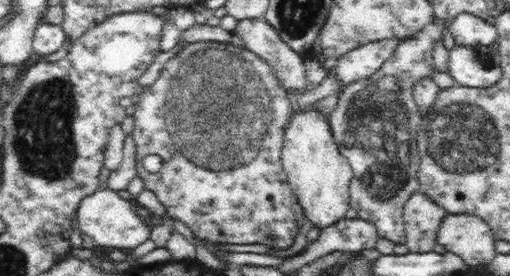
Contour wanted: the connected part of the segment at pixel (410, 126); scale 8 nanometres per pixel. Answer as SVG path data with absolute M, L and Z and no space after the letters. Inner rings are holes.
M434 20L431 23L427 24L422 31L419 31L417 35L411 37L410 39L405 39L400 41L399 44L393 48L394 52L391 58L387 60L383 66L380 67L378 72L368 77L366 80L361 80L359 82L355 82L355 84L349 84L347 88L343 89L339 97L339 102L337 106L329 111L327 119L330 124L331 131L334 136L335 144L338 145L339 150L342 152L343 156L347 157L347 164L351 165L352 175L354 176L350 182L350 205L351 208L355 209L357 212L357 218L363 219L369 222L372 222L376 229L378 230L378 235L381 238L387 238L387 240L391 240L394 244L404 244L406 242L406 230L404 227L404 218L403 211L404 206L408 202L408 199L414 193L418 193L420 191L420 182L417 179L418 166L420 163L420 158L422 153L419 152L419 132L420 132L420 121L418 108L416 103L414 102L414 98L412 96L413 88L415 88L415 84L417 82L421 82L421 80L425 80L425 78L429 78L433 80L434 73L437 68L435 67L435 62L433 58L433 47L436 42L443 40L443 31L447 28L447 23L445 21Z

